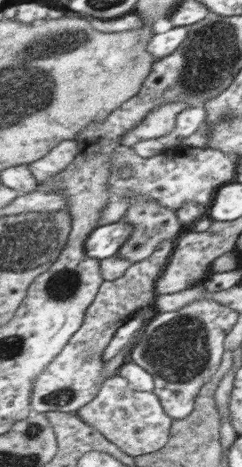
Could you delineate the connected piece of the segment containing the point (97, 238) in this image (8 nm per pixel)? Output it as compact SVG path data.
M115 222L115 224L105 224L89 232L89 238L85 238L85 256L93 260L107 260L115 256L119 246L129 238L129 226Z

